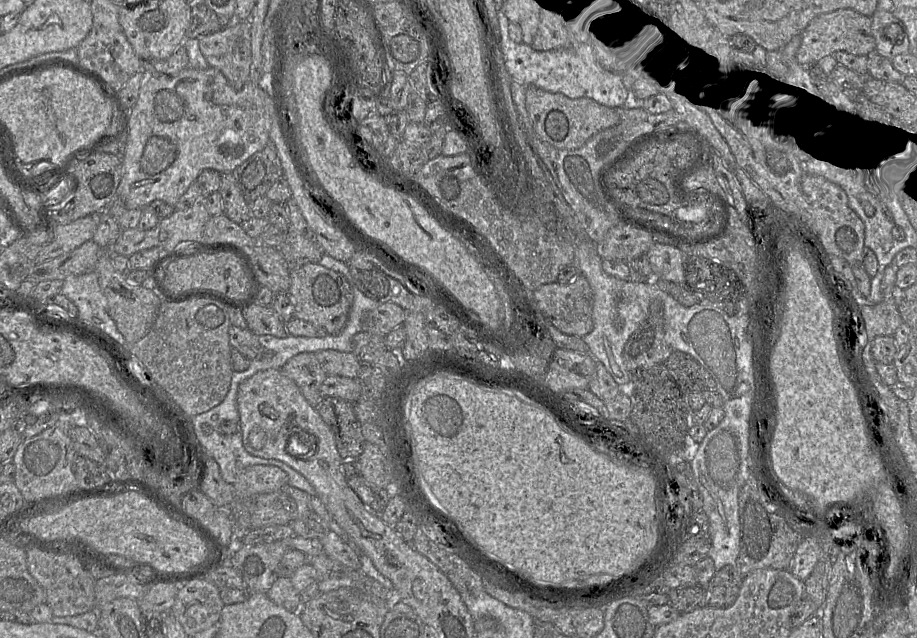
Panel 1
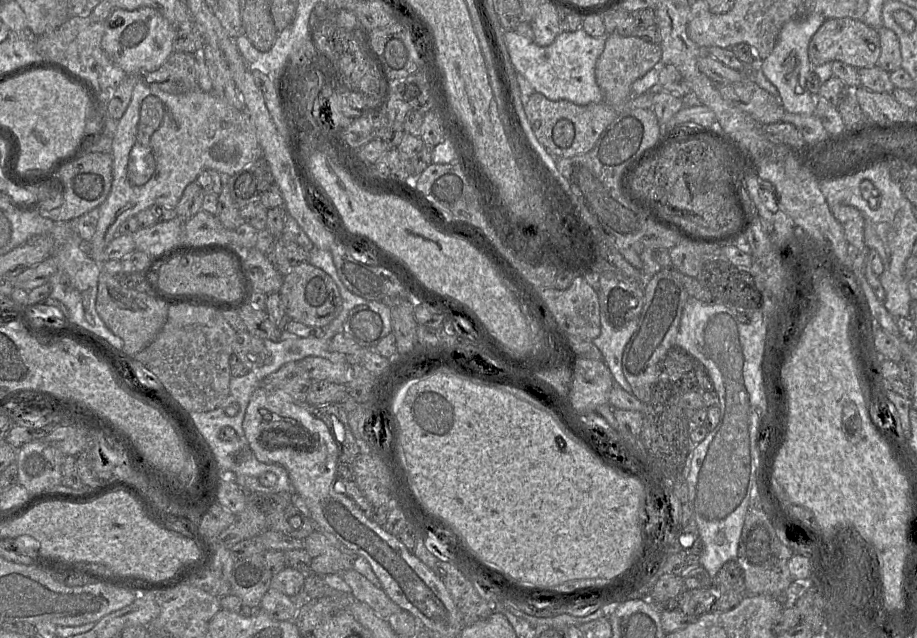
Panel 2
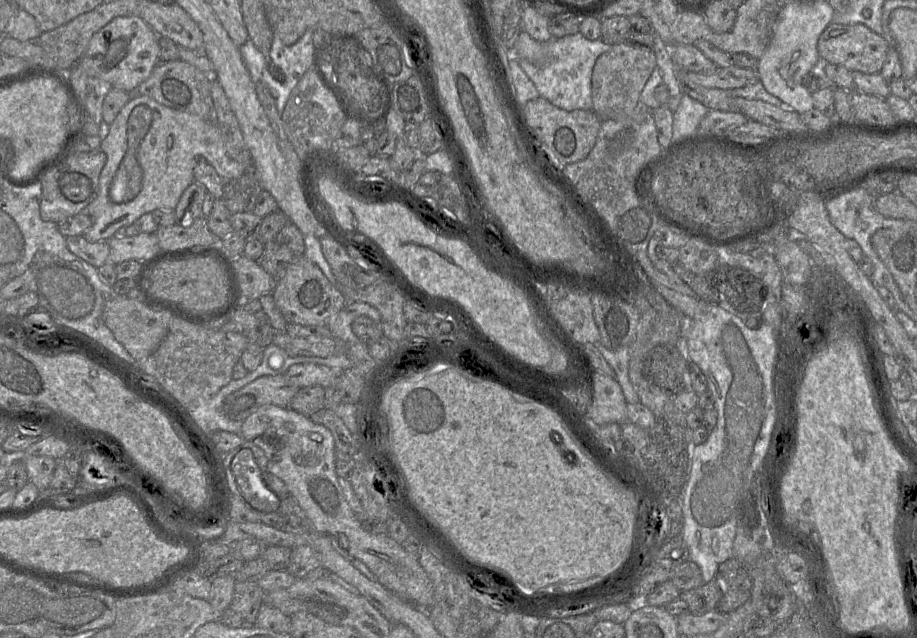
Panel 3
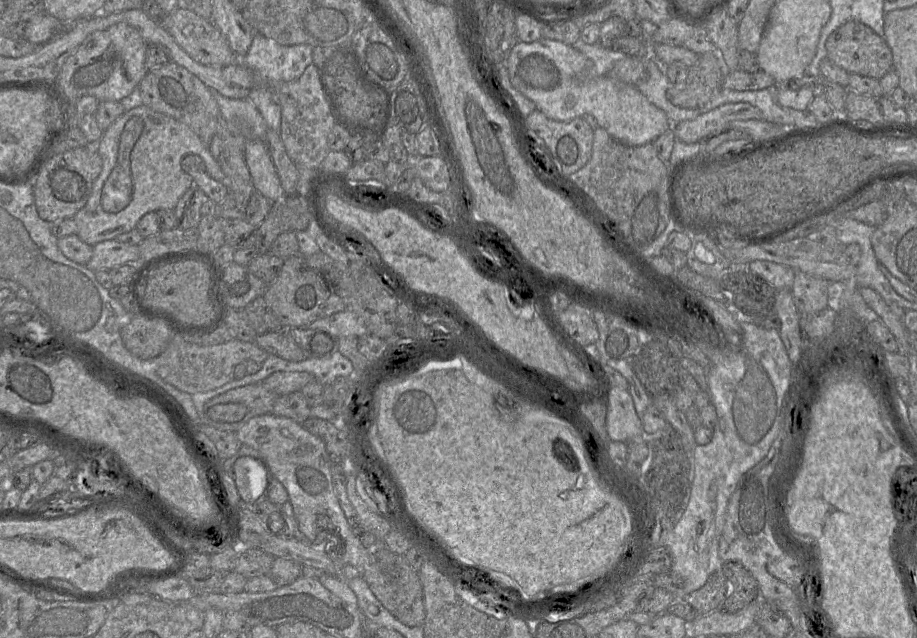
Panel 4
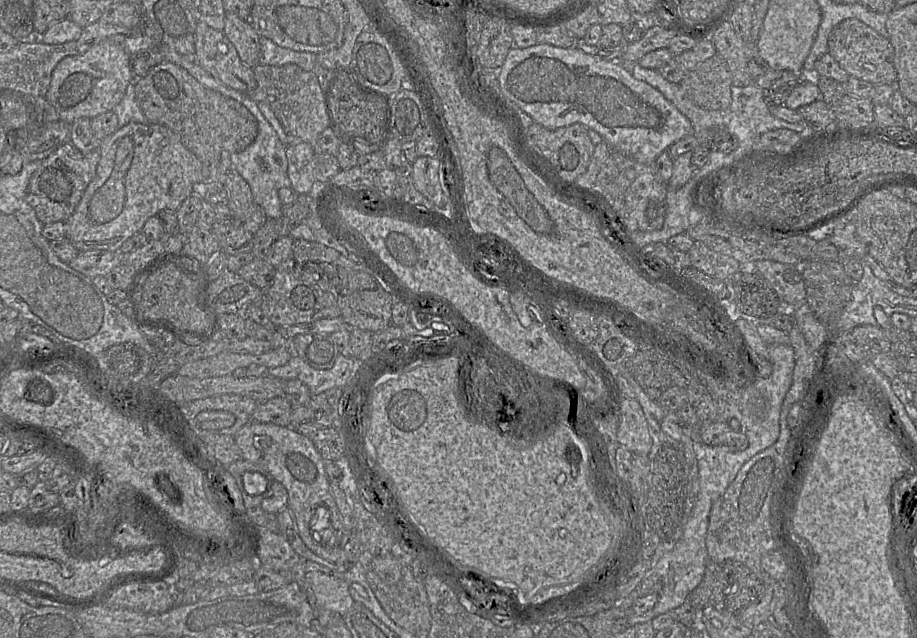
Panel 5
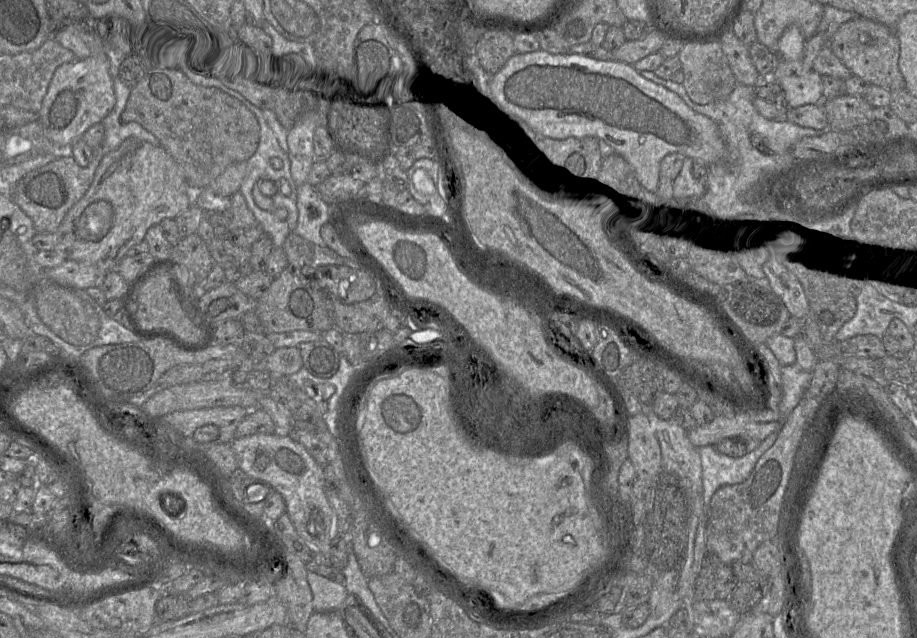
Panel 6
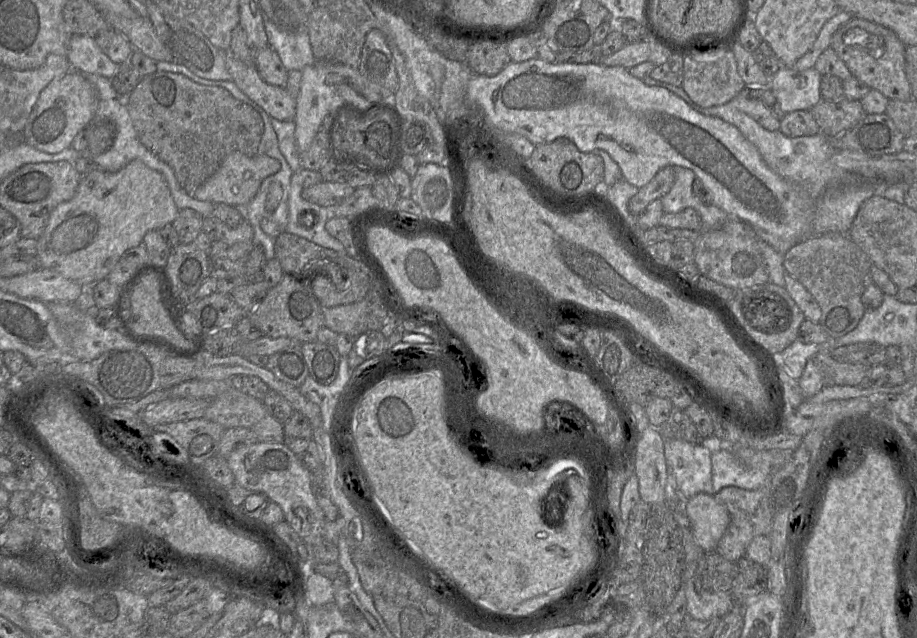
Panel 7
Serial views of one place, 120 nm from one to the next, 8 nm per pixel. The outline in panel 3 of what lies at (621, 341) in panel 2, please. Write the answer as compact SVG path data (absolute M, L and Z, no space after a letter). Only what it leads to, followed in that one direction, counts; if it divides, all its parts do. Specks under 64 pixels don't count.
M601 343L594 344L615 372L627 404L639 403L639 397L629 378L630 347L609 350Z

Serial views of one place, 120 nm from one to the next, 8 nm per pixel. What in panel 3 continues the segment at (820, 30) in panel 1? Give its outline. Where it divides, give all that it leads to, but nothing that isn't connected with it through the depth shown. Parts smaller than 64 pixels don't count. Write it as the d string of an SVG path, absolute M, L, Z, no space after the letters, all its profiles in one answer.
M831 22L818 39L817 51L819 57L828 63L841 65L851 72L859 71L866 74L875 74L881 71L891 45L891 41L863 24L845 25Z

